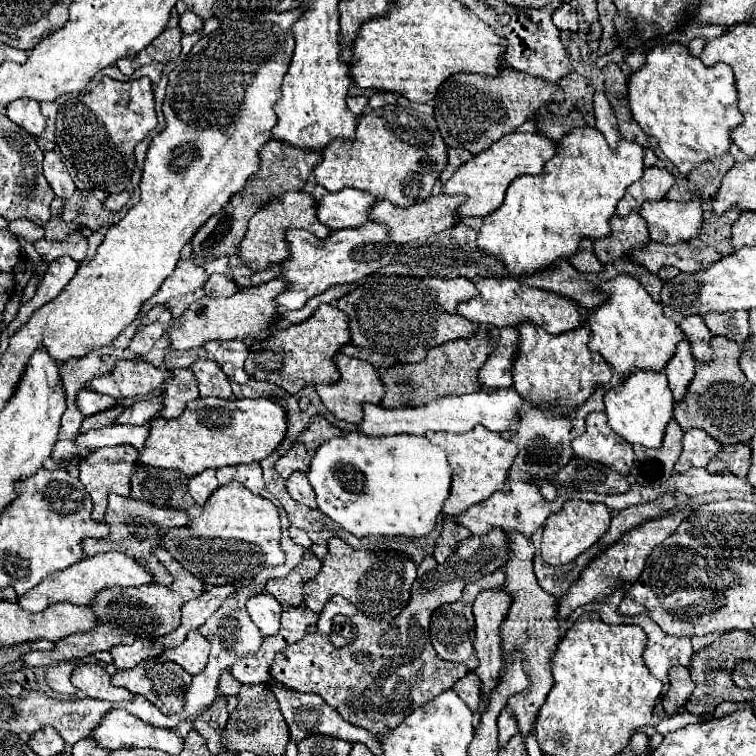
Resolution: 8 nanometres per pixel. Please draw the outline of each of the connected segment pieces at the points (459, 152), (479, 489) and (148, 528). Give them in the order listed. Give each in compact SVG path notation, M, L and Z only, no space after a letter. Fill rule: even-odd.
M448 149L448 163L446 163L444 173L440 175L440 181L446 183L446 181L452 177L452 173L454 173L462 163L466 163L468 159L472 159L472 153L468 153L466 149Z
M476 425L476 429L472 429L468 433L460 433L460 435L426 433L426 439L448 451L448 463L450 463L454 475L452 475L452 487L450 487L448 501L442 505L442 513L450 515L450 517L460 515L470 505L476 505L476 503L488 499L494 491L498 491L508 477L514 457L518 455L518 447L512 441L504 439L498 433L484 429L482 425Z
M110 495L108 497L108 511L104 515L104 523L108 525L108 529L112 529L112 533L106 539L84 539L82 541L84 555L120 551L120 553L132 557L136 563L144 565L144 569L148 569L148 573L154 575L154 583L162 583L162 585L172 583L172 575L156 561L156 557L150 553L150 549L160 545L160 539L166 535L166 531L170 527L182 527L188 523L188 517L182 511L156 509L144 501L136 501L136 499L120 497L120 495Z

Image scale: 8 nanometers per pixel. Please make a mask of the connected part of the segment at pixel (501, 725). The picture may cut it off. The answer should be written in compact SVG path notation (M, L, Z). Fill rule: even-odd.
M504 707L498 717L498 745L504 747L516 733L518 733L516 717L512 715L512 711L508 707Z

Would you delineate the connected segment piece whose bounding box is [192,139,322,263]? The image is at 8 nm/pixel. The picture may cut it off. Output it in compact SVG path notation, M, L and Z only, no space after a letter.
M270 139L260 149L260 169L248 179L248 185L244 185L244 191L236 193L232 201L218 213L216 217L210 217L194 235L192 251L196 255L198 263L204 263L210 257L218 255L238 255L238 245L246 233L250 217L272 197L286 193L286 191L300 191L308 177L312 175L314 167L322 161L322 151L310 151L310 149L298 149L294 145L282 143L278 139Z

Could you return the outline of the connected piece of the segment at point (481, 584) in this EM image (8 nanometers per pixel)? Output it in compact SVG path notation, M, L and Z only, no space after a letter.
M498 569L492 575L486 575L478 581L472 581L464 587L464 593L458 601L454 603L446 603L440 605L434 613L432 613L432 621L430 621L430 637L432 637L432 645L438 653L440 659L450 659L456 663L464 663L468 665L468 669L476 669L476 655L474 655L474 617L472 617L472 603L476 599L476 595L484 589L498 589L504 585L504 571Z

